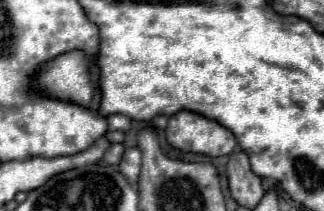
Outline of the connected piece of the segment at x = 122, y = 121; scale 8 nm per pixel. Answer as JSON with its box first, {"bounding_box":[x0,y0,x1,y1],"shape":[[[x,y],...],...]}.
{"bounding_box":[108,114,132,132],"shape":[[[112,114],[112,116],[108,118],[108,128],[110,128],[110,130],[128,132],[130,126],[132,126],[132,122],[130,122],[126,116],[122,116],[122,114]]]}

